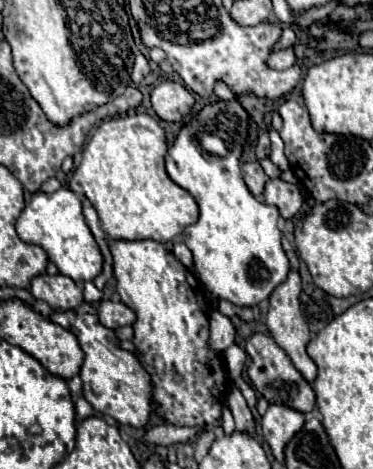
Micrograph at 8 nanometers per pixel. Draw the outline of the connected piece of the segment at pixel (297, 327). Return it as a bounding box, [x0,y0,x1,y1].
[267,270,317,382]

